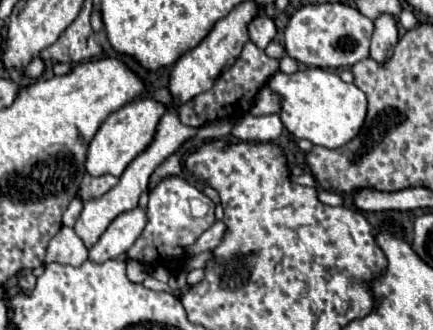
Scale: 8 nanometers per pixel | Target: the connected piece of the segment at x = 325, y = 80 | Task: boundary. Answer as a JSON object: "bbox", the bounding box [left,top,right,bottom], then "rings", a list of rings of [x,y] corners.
{"bbox":[269,68,367,148],"rings":[[[305,68],[295,74],[277,72],[269,78],[269,86],[275,94],[281,96],[283,108],[279,116],[285,128],[297,138],[307,138],[313,144],[325,148],[341,148],[359,134],[365,122],[367,114],[365,94],[355,84],[343,82],[331,70]]]}

